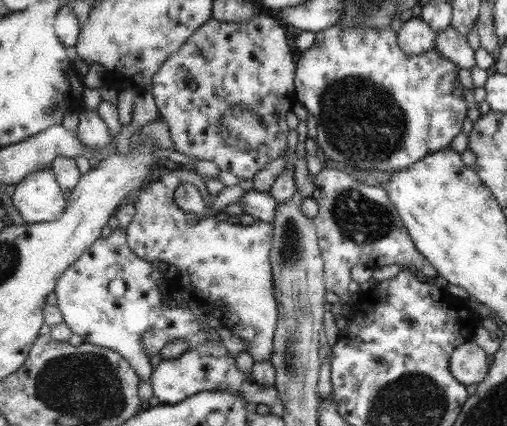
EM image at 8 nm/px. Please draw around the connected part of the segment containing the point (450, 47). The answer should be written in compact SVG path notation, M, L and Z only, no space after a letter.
M451 26L436 34L434 50L439 51L448 62L455 63L459 69L469 70L471 67L476 67L471 44L467 42L464 36L457 34Z

